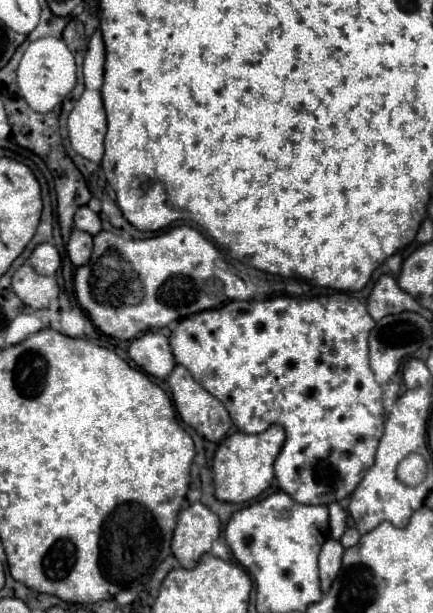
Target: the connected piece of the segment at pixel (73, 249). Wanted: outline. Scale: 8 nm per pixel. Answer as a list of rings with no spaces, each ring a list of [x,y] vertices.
[[[74,229],[68,241],[68,257],[70,261],[78,265],[86,265],[92,255],[92,235],[80,229]]]

